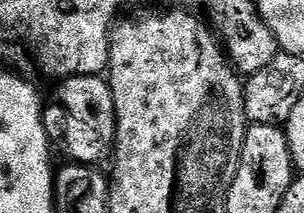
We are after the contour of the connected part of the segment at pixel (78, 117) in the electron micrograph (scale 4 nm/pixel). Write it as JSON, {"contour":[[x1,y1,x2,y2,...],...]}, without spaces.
{"contour":[[104,75,70,76,62,79,57,88,57,100,61,104,53,104,44,109,45,133,49,135,49,143,58,153,62,152,66,161,86,166,101,166,114,155,117,143,117,115,115,114,115,98,111,94,111,86]]}

